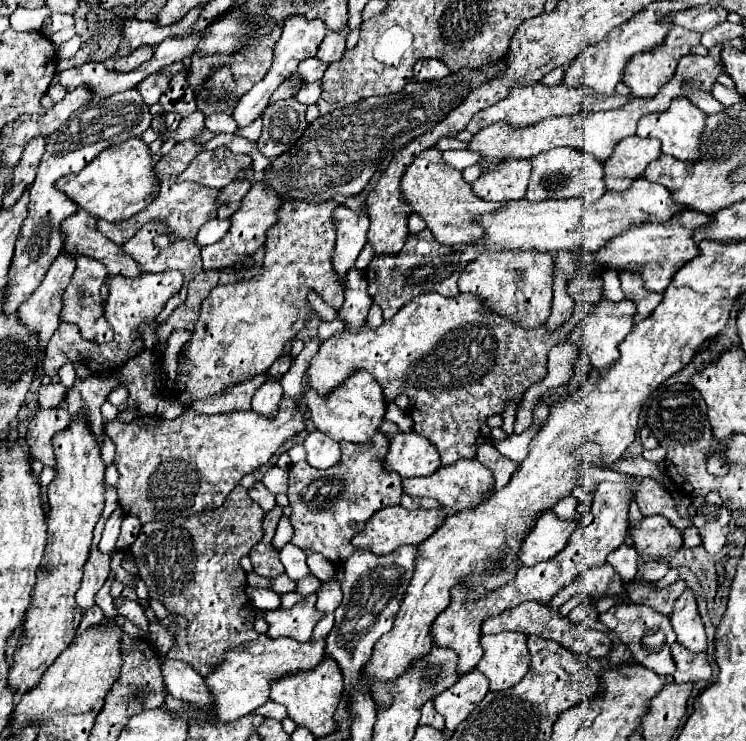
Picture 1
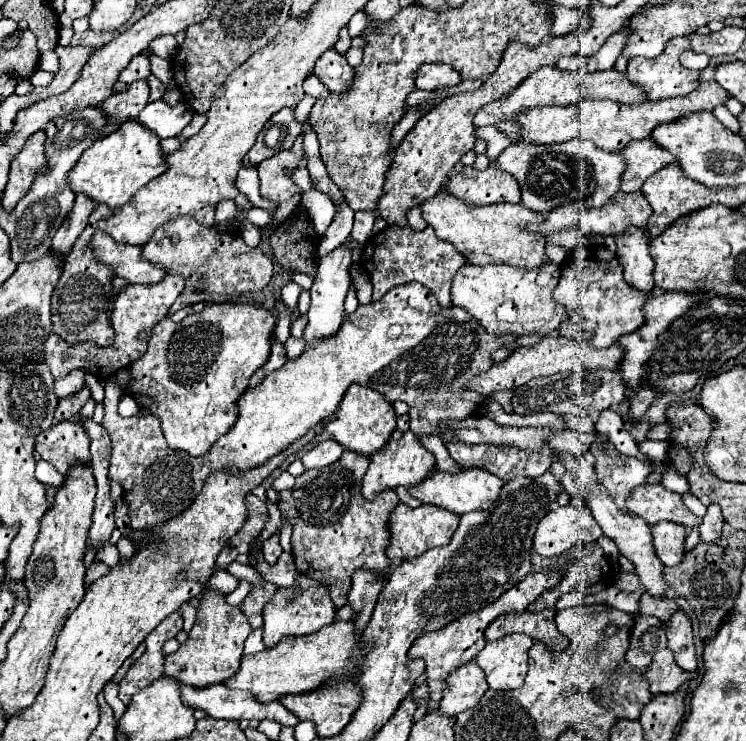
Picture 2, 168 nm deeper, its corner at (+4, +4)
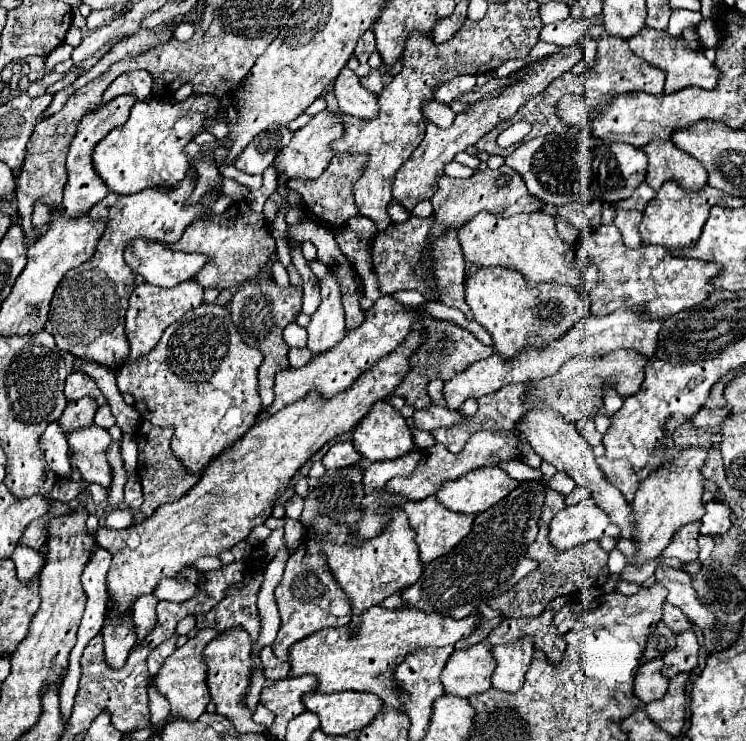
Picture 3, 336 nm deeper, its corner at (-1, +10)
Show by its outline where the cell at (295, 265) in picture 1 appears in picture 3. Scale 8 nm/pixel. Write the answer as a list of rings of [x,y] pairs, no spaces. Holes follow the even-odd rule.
[[[201,304],[165,328],[161,342],[133,364],[117,370],[117,388],[135,398],[135,408],[153,426],[173,428],[173,454],[193,472],[233,446],[261,412],[257,368],[263,354],[245,346],[229,312],[217,304]]]

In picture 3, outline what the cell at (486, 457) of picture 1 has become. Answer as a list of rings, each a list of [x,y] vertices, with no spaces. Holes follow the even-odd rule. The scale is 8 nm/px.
[[[633,350],[609,352],[603,358],[571,358],[569,362],[565,362],[565,366],[561,366],[561,370],[557,374],[553,374],[549,378],[541,378],[541,380],[525,382],[525,384],[509,384],[509,386],[497,390],[495,394],[479,398],[479,410],[477,410],[473,422],[469,422],[469,426],[463,426],[461,430],[435,430],[433,436],[449,452],[461,452],[465,448],[465,442],[477,430],[501,430],[501,432],[511,430],[519,438],[517,448],[519,448],[521,460],[531,468],[539,468],[543,460],[541,460],[541,456],[537,456],[531,450],[529,440],[525,438],[525,434],[521,432],[521,426],[519,426],[523,422],[523,416],[533,408],[555,410],[567,422],[575,422],[575,420],[583,420],[587,416],[595,416],[599,412],[599,408],[603,406],[607,380],[615,380],[615,382],[611,382],[611,386],[615,386],[619,396],[627,398],[627,396],[635,394],[641,388],[645,362],[647,360],[641,358],[641,354],[633,354]]]

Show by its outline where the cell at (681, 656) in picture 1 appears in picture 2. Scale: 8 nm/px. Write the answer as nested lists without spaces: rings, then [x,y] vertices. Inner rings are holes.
[[[668,648],[656,652],[652,666],[648,666],[648,670],[644,672],[644,680],[648,682],[648,690],[652,692],[652,696],[674,692],[680,684],[692,680],[694,676],[696,672],[686,672],[676,666],[672,650],[668,652]]]

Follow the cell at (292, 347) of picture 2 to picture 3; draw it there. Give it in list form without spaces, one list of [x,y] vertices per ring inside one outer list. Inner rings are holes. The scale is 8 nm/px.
[[[291,348],[289,350],[289,362],[291,366],[303,366],[303,362],[307,362],[313,354],[309,352],[309,348]]]

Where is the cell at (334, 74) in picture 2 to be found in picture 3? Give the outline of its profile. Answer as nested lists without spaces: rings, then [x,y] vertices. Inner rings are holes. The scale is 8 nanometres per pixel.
[[[347,66],[341,68],[339,76],[331,82],[331,92],[335,94],[341,110],[363,120],[377,116],[377,96],[369,92],[361,84],[361,78]]]

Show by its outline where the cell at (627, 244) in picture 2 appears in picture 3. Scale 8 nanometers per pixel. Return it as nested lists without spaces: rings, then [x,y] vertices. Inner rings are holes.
[[[619,210],[615,218],[615,226],[623,234],[623,244],[629,248],[641,248],[643,240],[639,234],[639,224],[643,220],[643,212],[637,210]]]

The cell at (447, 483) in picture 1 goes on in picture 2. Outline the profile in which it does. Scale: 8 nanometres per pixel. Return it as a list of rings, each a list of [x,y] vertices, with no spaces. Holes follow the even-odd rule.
[[[470,468],[470,470],[464,470],[460,474],[448,474],[448,472],[438,470],[430,478],[422,480],[416,486],[412,486],[410,494],[414,498],[418,498],[420,502],[424,502],[424,504],[434,504],[438,508],[444,508],[448,512],[454,512],[454,514],[462,516],[462,514],[472,512],[472,510],[490,508],[492,502],[498,498],[502,486],[504,486],[504,482],[498,476],[484,470],[484,468]]]

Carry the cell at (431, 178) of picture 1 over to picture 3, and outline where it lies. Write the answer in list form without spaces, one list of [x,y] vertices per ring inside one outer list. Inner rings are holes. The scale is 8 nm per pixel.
[[[537,210],[537,212],[521,212],[509,218],[491,214],[491,212],[479,212],[469,222],[457,228],[459,242],[465,254],[465,262],[475,266],[505,266],[513,268],[517,272],[523,272],[523,276],[529,280],[529,286],[537,282],[559,282],[567,286],[585,286],[587,290],[593,290],[595,286],[595,272],[581,274],[575,268],[575,246],[565,244],[555,226],[555,214],[549,210]]]

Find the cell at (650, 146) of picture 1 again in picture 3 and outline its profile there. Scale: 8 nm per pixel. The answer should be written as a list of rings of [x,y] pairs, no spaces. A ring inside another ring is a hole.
[[[671,140],[657,144],[649,142],[643,146],[645,156],[649,158],[645,184],[653,190],[659,190],[659,186],[665,180],[677,180],[685,190],[699,190],[707,182],[705,168],[699,160],[695,160],[685,150],[679,150]]]

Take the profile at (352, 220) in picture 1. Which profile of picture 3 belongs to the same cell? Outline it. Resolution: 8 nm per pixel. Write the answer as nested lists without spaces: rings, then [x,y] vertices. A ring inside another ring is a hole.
[[[315,260],[315,262],[309,262],[309,268],[319,278],[321,304],[317,312],[311,316],[311,322],[307,326],[307,334],[309,334],[307,346],[313,350],[313,354],[319,354],[337,346],[343,340],[345,312],[341,302],[339,278],[331,270],[331,266]]]

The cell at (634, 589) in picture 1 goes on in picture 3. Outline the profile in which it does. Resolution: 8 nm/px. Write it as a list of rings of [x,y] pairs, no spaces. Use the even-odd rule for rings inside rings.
[[[669,602],[663,604],[663,618],[661,618],[661,620],[663,620],[663,624],[669,626],[675,634],[677,634],[677,630],[691,628],[689,618],[687,618],[677,606],[673,606],[673,604],[669,604]]]

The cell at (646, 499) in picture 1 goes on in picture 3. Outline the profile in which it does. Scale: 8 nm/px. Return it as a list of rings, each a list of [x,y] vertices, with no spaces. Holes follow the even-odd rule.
[[[695,448],[685,452],[685,460],[673,460],[657,468],[653,474],[649,474],[647,480],[641,482],[639,490],[635,492],[635,498],[631,502],[635,518],[637,518],[637,530],[633,532],[635,536],[635,556],[633,562],[645,562],[645,560],[655,560],[663,548],[669,544],[673,532],[677,528],[689,524],[689,522],[699,522],[705,514],[703,510],[703,476],[701,476],[701,466],[707,460],[707,450]]]

